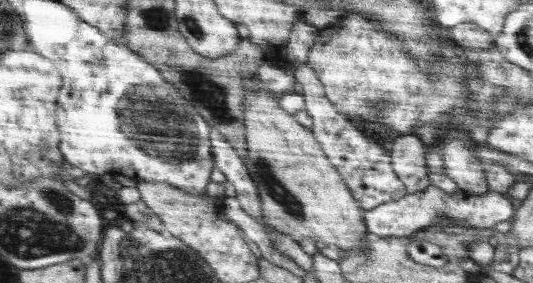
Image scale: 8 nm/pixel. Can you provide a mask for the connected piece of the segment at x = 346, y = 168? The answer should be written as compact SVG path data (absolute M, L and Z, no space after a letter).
M306 63L298 65L293 76L302 87L302 96L306 101L306 110L312 117L312 132L318 144L325 150L325 156L341 173L350 192L361 201L362 208L366 211L373 210L376 206L400 200L407 195L406 186L394 172L389 149L367 135L366 132L353 121L339 114L330 100L325 98L322 83L316 73Z

